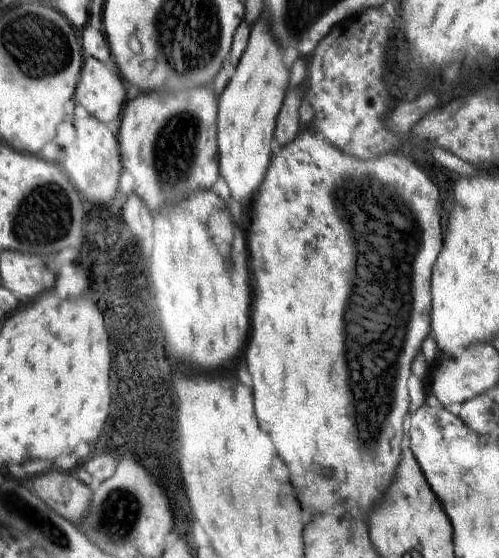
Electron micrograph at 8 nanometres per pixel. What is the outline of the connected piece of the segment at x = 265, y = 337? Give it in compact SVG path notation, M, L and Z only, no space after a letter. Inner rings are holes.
M302 131L298 133L290 143L286 143L282 147L282 153L278 151L276 157L270 161L270 167L266 171L266 177L262 181L262 187L258 187L258 193L254 197L254 203L252 203L252 247L250 247L250 265L252 265L252 275L254 275L254 281L256 281L256 299L254 299L254 313L252 313L252 329L250 329L250 339L248 341L248 347L246 347L246 365L248 365L248 371L252 375L252 395L254 395L254 409L256 409L256 419L260 423L260 429L264 427L264 431L270 435L274 447L276 447L276 453L278 457L286 463L288 471L290 471L290 483L294 487L294 493L296 497L302 501L302 505L308 507L308 511L322 511L326 515L330 515L332 521L336 521L342 515L346 515L346 505L352 507L352 505L360 505L362 507L362 513L368 513L368 509L374 505L374 501L380 497L380 493L385 492L384 489L388 487L396 473L396 467L400 463L402 457L402 438L406 436L402 432L402 421L407 417L408 407L410 407L408 393L406 393L406 383L408 383L408 377L410 377L410 367L412 367L412 361L420 354L422 342L426 339L427 335L430 335L430 273L432 273L432 265L438 257L438 253L442 251L442 231L440 231L440 213L438 213L438 189L436 185L412 163L408 161L404 156L396 155L396 153L382 153L378 155L376 159L371 157L368 161L362 161L362 159L356 159L356 157L350 157L348 153L342 153L342 149L334 149L334 145L330 145L328 141L322 141L322 137L318 137L318 133L310 133L310 131ZM334 205L346 205L342 207L342 211L336 211L336 229L334 229ZM300 375L304 379L304 385L306 389L302 389L300 393Z

